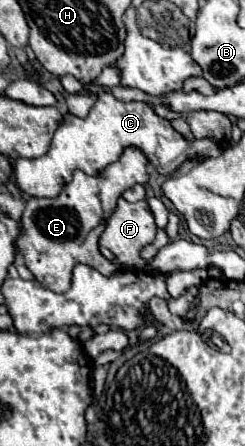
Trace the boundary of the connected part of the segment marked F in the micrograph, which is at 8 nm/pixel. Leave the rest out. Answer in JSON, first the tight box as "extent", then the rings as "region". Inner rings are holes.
{"extent":[99,199,157,270],"region":[[[119,199],[115,213],[109,217],[105,231],[99,237],[99,243],[113,253],[115,263],[119,263],[126,269],[140,270],[146,265],[146,261],[141,257],[141,249],[155,241],[155,233],[157,233],[155,217],[153,217],[153,213],[145,201],[129,203],[125,199]]]}

